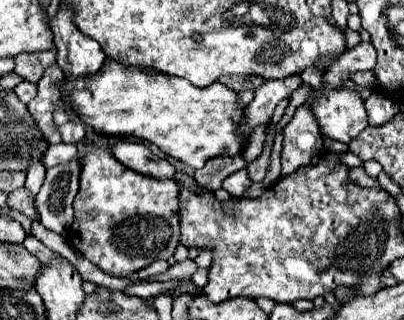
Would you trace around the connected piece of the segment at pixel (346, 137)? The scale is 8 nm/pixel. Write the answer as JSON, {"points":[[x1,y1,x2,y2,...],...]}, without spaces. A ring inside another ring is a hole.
{"points":[[342,86,332,94,324,94,324,98,316,98,312,110,316,110,320,132,338,142,348,144,368,126,364,100,354,88]]}

